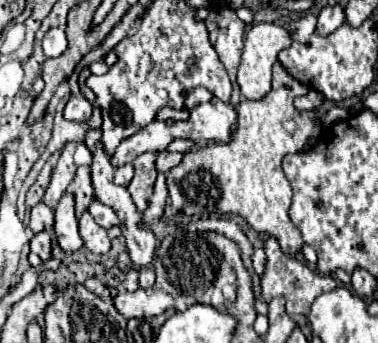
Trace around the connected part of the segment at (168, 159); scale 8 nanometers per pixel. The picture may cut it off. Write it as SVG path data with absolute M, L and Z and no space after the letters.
M160 152L158 160L156 160L156 170L168 174L174 166L178 166L182 162L182 156L184 154L180 154L180 152Z

